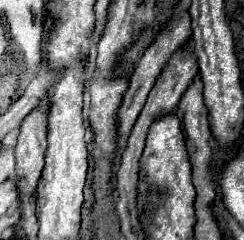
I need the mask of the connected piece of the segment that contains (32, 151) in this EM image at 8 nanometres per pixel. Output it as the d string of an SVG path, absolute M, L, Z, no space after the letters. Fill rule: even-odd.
M36 107L32 109L18 133L18 143L16 143L16 175L20 179L18 189L20 189L20 199L22 205L28 205L34 201L36 185L44 169L44 153L46 153L46 135L48 135L48 107Z

